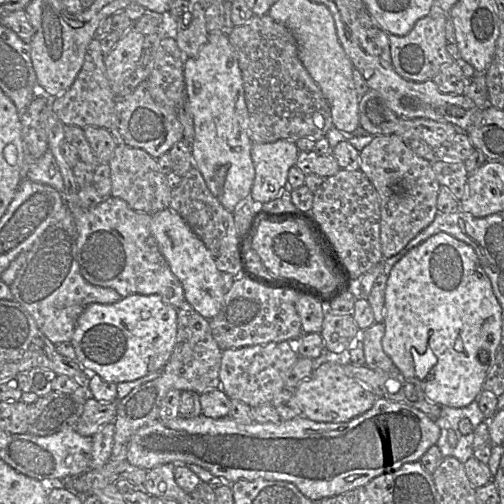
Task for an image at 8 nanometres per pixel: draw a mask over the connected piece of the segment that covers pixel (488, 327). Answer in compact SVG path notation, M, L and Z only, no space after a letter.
M439 232L409 250L395 263L388 275L383 294L382 323L385 327L384 336L382 338L382 347L385 354L392 360L395 367L406 380L421 388L431 403L452 408L462 408L478 399L480 393L483 391L483 383L490 368L488 362L482 363L479 361L478 352L480 350L494 350L495 347L500 348L502 343L503 317L502 307L493 292L490 279L482 268L475 250L470 245L445 232Z

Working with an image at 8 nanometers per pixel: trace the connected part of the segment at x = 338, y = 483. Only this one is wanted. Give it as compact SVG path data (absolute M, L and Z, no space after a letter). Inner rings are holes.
M377 398L373 406L368 411L351 419L348 422L340 423L316 422L308 419L303 415L291 420L282 420L279 423L261 424L253 422L249 425L242 424L234 420L230 415L219 419L209 418L201 414L193 418L184 418L183 416L178 416L177 418L172 420L154 420L153 422L139 428L132 436L128 446L126 461L128 461L131 465L143 468L145 470L150 470L154 467L167 463L174 463L175 465L195 464L205 468L212 475L223 479L225 483L229 484L233 484L239 480L254 481L258 479L290 482L294 484L304 496L306 496L313 502L317 502L318 500L325 497L333 497L345 493L349 490L358 489L373 478L384 473L395 471L405 463L419 461L420 458L427 452L427 450L431 446L436 444L440 437L440 434L441 429L436 424L435 419L432 419L419 409L409 406L405 403L390 401L385 398Z

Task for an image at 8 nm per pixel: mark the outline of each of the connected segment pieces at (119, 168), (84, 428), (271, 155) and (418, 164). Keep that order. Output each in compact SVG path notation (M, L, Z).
M118 144L108 162L111 176L111 196L124 200L138 212L154 215L170 206L172 189L167 175L162 173L158 162L146 151Z
M89 397L84 406L83 413L74 429L81 436L94 435L107 423L114 421L117 414L117 402L102 403Z
M280 139L271 143L253 143L251 158L255 168L250 197L266 203L277 198L288 183L289 169L299 154L295 142Z
M398 135L374 136L370 144L360 151L360 167L376 189L380 204L380 242L384 259L388 259L400 251L428 227L438 212L437 196L440 184L432 168L432 163L416 155Z

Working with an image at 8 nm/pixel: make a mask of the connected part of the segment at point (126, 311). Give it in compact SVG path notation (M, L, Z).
M131 294L112 304L91 303L77 319L70 343L78 363L115 384L133 381L157 370L163 370L176 343L178 308L165 303L160 295Z

